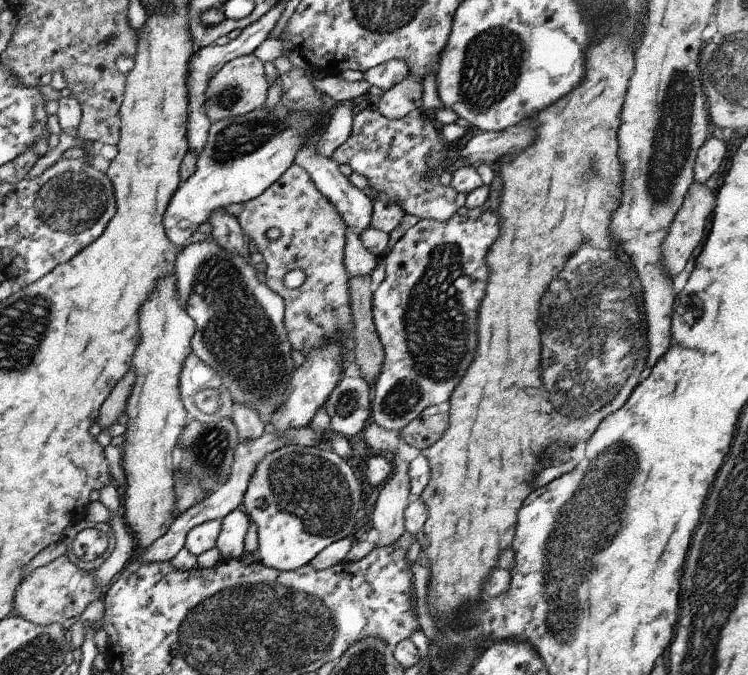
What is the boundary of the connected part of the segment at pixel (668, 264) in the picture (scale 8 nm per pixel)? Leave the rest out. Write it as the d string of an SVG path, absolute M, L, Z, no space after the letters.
M692 182L690 184L690 192L688 192L688 196L684 196L684 202L670 225L670 232L668 232L666 240L662 242L662 264L664 264L670 278L676 278L684 270L694 248L702 244L704 234L708 232L711 214L715 208L715 196L715 191L708 189L705 183Z

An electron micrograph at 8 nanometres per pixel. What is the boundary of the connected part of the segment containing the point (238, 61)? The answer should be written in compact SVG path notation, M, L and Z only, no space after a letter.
M254 54L242 55L226 64L212 77L206 87L206 102L204 110L211 123L240 116L256 108L260 108L266 102L268 81L264 72L264 63Z

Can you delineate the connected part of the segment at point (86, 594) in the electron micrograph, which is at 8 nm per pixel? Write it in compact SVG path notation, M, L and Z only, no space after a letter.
M65 554L36 568L17 588L13 604L21 617L32 623L48 626L64 624L66 620L82 615L84 608L100 600L102 595L102 586L98 586L98 580L94 580L92 572L79 568Z

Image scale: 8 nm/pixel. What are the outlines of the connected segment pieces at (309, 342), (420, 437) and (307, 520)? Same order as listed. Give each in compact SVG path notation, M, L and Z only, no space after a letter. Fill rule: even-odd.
M298 163L292 164L280 178L269 186L260 196L244 203L242 212L237 217L245 236L252 239L266 263L265 283L270 290L277 292L285 304L285 328L290 341L291 348L298 350L304 356L308 356L314 348L322 348L324 342L340 336L344 348L344 360L342 360L342 370L350 366L354 360L349 343L352 343L353 336L353 315L351 312L351 298L349 295L349 278L346 267L344 266L343 256L345 253L345 235L347 226L332 202L316 188L310 178L308 171ZM270 228L280 230L280 238L269 240L266 232ZM299 268L306 275L304 283L295 289L288 289L284 285L284 276L290 270Z
M448 414L418 416L404 426L401 437L408 446L424 450L438 442L446 428L448 428Z
M286 445L268 453L256 464L241 505L257 526L257 561L279 571L293 571L308 564L329 544L353 536L356 514L363 505L361 493L354 469L333 450Z

